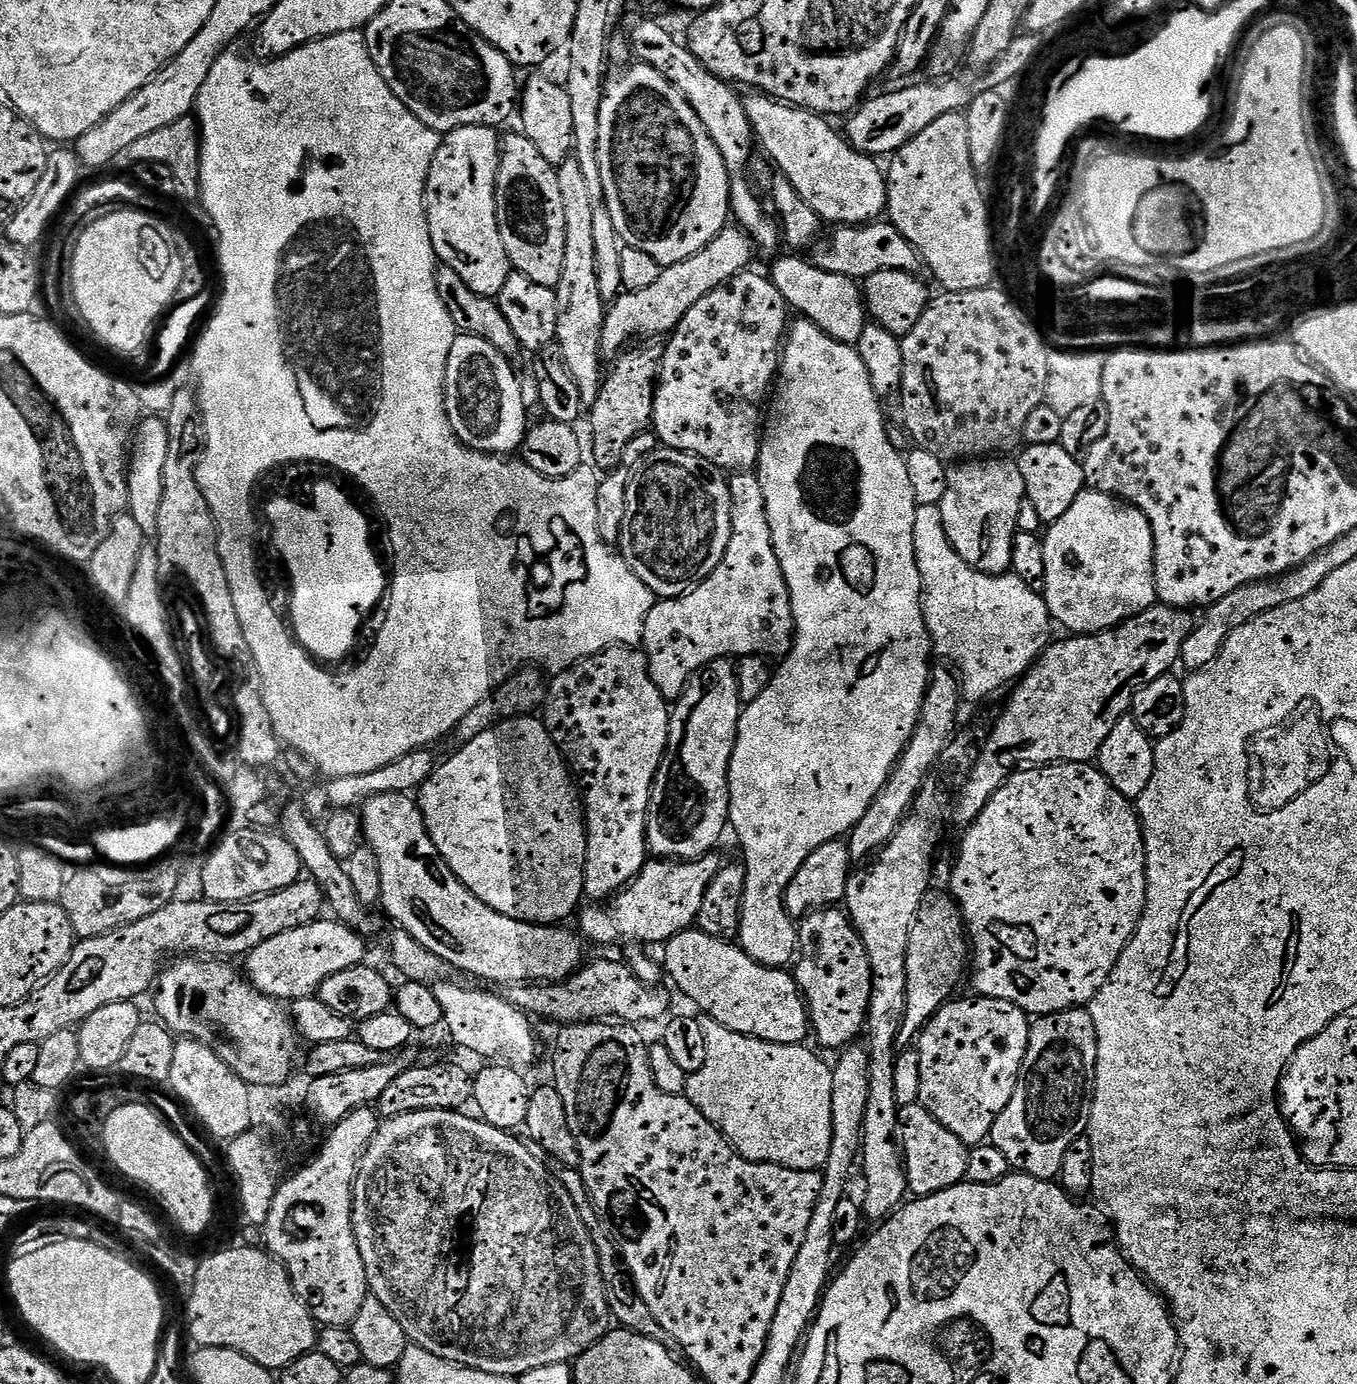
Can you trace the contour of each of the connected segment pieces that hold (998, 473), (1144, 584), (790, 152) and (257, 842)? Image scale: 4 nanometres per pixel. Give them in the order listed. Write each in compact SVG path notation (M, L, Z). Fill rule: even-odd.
M981 458L957 463L949 467L946 478L946 494L938 505L942 514L942 526L950 542L960 552L960 557L980 572L988 576L1003 576L1012 566L1012 547L1017 534L1018 510L1026 499L1022 470L1012 458Z
M1085 490L1078 494L1078 498L1074 498L1074 503L1070 505L1070 510L1066 510L1066 514L1062 514L1062 518L1058 518L1052 524L1047 525L1042 539L1044 549L1046 550L1046 578L1044 579L1042 595L1048 607L1048 613L1052 615L1053 621L1055 621L1059 627L1061 624L1062 627L1069 628L1069 633L1091 634L1094 632L1105 632L1108 628L1117 628L1118 625L1124 623L1125 620L1142 614L1157 603L1156 579L1154 578L1154 558L1156 557L1154 534L1152 533L1150 522L1146 518L1146 514L1142 514L1140 508L1136 508L1132 504L1117 497L1107 496L1104 492Z
M748 94L743 97L744 109L746 110L746 118L750 118L750 126L752 134L757 145L764 147L764 152L777 164L779 175L785 176L794 186L794 190L798 190L798 194L802 194L802 202L806 202L806 206L810 206L810 210L814 210L820 215L821 221L832 223L832 226L863 226L879 221L885 215L888 206L888 181L886 172L883 167L880 168L873 157L862 154L858 150L854 150L851 144L843 135L840 136L831 128L829 121L825 117L817 116L815 112L808 112L804 108L795 108L792 104L785 104L783 100L773 100L771 96L763 94Z
M232 830L213 850L207 853L198 880L204 887L203 899L214 902L242 902L282 890L301 879L302 865L298 850L276 830Z

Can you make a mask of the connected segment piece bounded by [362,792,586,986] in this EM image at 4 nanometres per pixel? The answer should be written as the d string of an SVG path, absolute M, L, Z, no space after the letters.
M380 792L370 796L362 805L363 839L375 852L381 872L381 896L379 903L397 920L403 931L409 932L432 954L444 960L445 965L469 972L482 980L493 980L503 986L515 986L525 982L564 982L579 972L585 963L585 941L568 926L528 924L524 920L506 918L498 914L486 902L482 902L454 874L451 866L442 858L438 846L428 833L424 814L417 797L407 792Z

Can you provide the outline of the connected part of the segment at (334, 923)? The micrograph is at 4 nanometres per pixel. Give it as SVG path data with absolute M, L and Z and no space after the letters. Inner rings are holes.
M321 918L306 926L298 926L294 930L274 934L274 938L266 938L266 942L254 946L254 950L246 957L246 963L248 963L246 975L260 992L267 996L273 996L281 1002L291 1002L298 998L314 996L319 993L322 985L331 976L338 974L338 970L346 970L355 964L365 963L364 940L365 937L350 925L342 924L335 918Z

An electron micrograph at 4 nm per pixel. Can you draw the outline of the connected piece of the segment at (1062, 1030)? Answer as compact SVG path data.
M1087 1007L1068 1008L1065 1012L1042 1016L1032 1024L1020 1085L1006 1110L1002 1110L994 1122L990 1137L990 1142L1002 1150L1002 1154L1006 1154L1009 1165L1017 1173L1039 1180L1055 1181L1059 1177L1066 1150L1070 1150L1076 1139L1088 1132L1092 1096L1096 1093L1096 1060L1099 1057L1094 1018Z

